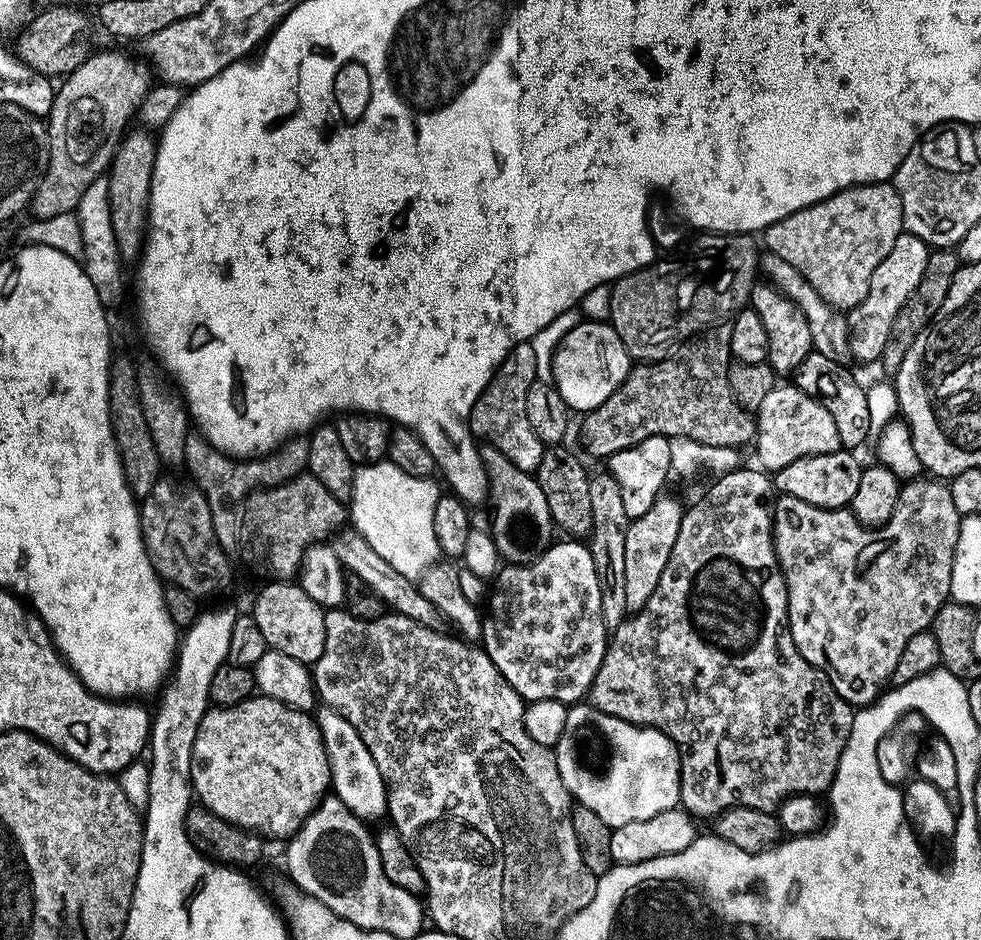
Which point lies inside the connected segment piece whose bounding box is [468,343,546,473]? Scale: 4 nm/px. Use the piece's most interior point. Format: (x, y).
(499, 417)

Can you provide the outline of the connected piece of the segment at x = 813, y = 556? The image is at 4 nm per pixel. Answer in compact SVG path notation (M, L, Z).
M916 478L905 483L900 489L900 501L896 504L894 514L880 528L866 528L858 522L851 507L847 508L819 508L810 502L802 502L793 496L783 494L775 497L771 505L772 513L772 542L776 546L776 561L784 572L784 584L788 587L788 625L790 634L794 638L794 646L815 668L823 668L832 677L834 690L853 706L867 706L881 695L879 684L883 680L889 681L898 666L898 658L902 658L902 650L906 650L906 642L914 638L914 634L927 632L931 629L932 619L938 614L943 604L949 603L952 596L954 573L956 570L956 543L960 537L961 514L954 506L951 487L936 478Z

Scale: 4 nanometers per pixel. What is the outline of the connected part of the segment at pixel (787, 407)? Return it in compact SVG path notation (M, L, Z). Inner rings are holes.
M784 382L766 397L760 411L755 417L756 456L759 467L769 473L776 473L778 469L790 466L790 462L798 462L798 458L806 458L814 454L830 454L841 451L838 438L838 426L834 426L834 418L830 418L830 410L822 406L810 394L806 394L799 386L792 382Z

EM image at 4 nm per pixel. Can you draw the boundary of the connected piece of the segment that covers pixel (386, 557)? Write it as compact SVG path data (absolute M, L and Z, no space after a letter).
M390 462L363 465L356 473L350 520L376 555L393 572L416 578L441 555L434 538L434 506L442 495L435 479L414 478Z

